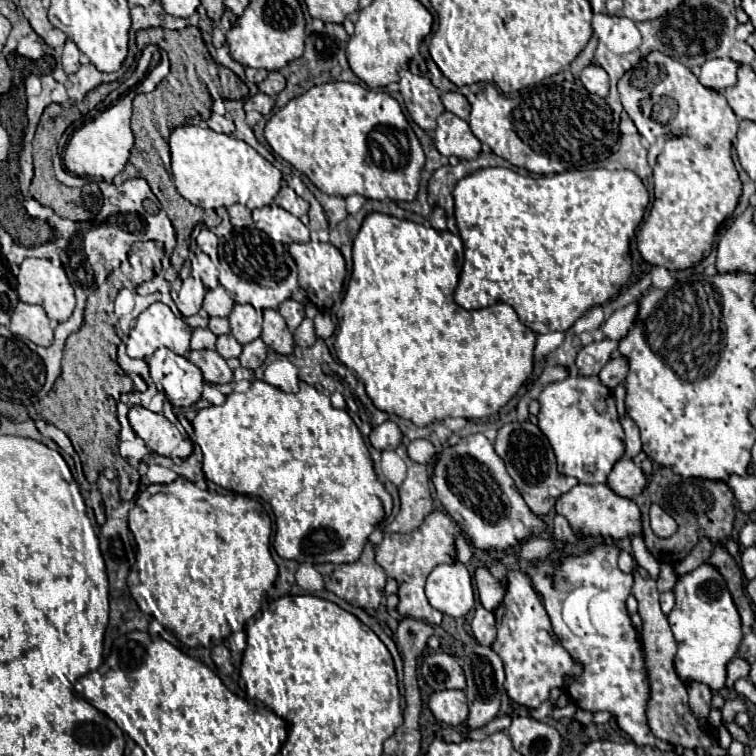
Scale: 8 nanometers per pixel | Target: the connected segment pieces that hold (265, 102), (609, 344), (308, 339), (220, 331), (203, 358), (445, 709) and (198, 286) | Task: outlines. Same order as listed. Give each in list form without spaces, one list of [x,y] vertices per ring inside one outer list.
[[[257,93],[257,95],[249,97],[249,99],[245,99],[245,111],[247,113],[249,111],[259,111],[261,115],[269,115],[273,111],[273,107],[275,107],[273,97],[269,97],[265,93]]]
[[[603,339],[603,341],[595,341],[587,347],[583,347],[577,355],[577,367],[581,375],[597,375],[603,365],[613,357],[613,353],[617,351],[617,341],[613,339]]]
[[[303,319],[301,321],[301,325],[297,327],[297,331],[295,331],[295,343],[299,345],[299,347],[311,347],[315,341],[317,341],[317,335],[315,335],[315,327],[313,327],[313,321],[311,319]]]
[[[213,317],[213,319],[209,319],[209,329],[215,333],[215,335],[225,335],[225,333],[229,333],[231,331],[231,327],[229,327],[229,321],[223,317]]]
[[[191,351],[189,361],[195,363],[201,371],[207,383],[229,383],[233,379],[233,371],[227,367],[225,359],[217,351]]]
[[[435,691],[429,697],[429,709],[437,721],[443,721],[451,727],[463,725],[469,713],[463,691]]]
[[[187,277],[183,281],[183,287],[179,291],[179,299],[177,299],[177,309],[181,311],[183,317],[191,317],[195,313],[199,313],[203,299],[205,299],[205,287],[201,283],[201,279],[195,277]]]

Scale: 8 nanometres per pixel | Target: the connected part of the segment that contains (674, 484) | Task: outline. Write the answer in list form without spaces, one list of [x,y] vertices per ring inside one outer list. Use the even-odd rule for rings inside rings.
[[[661,467],[651,477],[651,481],[647,485],[647,495],[649,495],[649,503],[657,503],[659,507],[665,507],[665,513],[671,515],[677,521],[677,533],[667,537],[667,539],[661,539],[651,531],[651,525],[649,525],[649,519],[647,519],[649,515],[643,515],[643,537],[645,537],[647,549],[653,553],[653,557],[659,559],[661,563],[671,563],[673,565],[673,563],[685,559],[685,555],[699,543],[699,539],[709,539],[715,545],[715,549],[709,555],[707,563],[717,567],[717,571],[723,575],[723,579],[725,579],[725,583],[729,587],[729,593],[733,595],[733,601],[737,605],[737,611],[741,615],[745,631],[751,629],[751,625],[755,621],[755,615],[751,611],[749,599],[745,597],[743,573],[737,567],[735,559],[725,549],[725,541],[731,537],[733,521],[735,521],[735,507],[733,507],[735,495],[733,495],[731,487],[727,483],[723,483],[723,481],[685,479],[681,475],[675,475],[669,467]]]

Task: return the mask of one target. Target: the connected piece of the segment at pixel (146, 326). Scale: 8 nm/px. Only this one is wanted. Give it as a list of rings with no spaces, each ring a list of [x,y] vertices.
[[[153,303],[137,317],[137,325],[127,339],[127,355],[143,359],[159,347],[185,355],[189,351],[191,331],[187,321],[177,317],[165,303]]]

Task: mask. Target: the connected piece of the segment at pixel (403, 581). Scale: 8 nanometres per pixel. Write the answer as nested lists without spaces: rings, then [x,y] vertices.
[[[433,511],[419,529],[411,533],[387,533],[379,545],[373,547],[375,561],[383,567],[385,575],[389,579],[395,579],[399,583],[399,605],[397,613],[401,617],[422,619],[429,621],[431,625],[440,626],[443,615],[429,605],[423,585],[427,575],[433,571],[433,567],[441,563],[453,563],[455,561],[455,543],[453,543],[455,523],[447,513]]]

